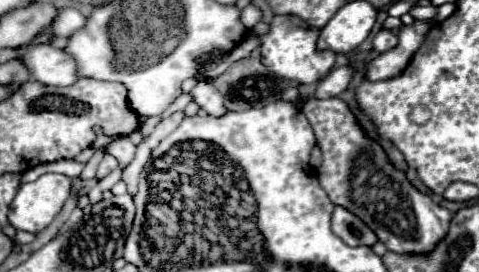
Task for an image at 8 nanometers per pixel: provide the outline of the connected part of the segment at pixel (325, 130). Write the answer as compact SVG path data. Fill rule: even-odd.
M311 98L305 102L303 108L305 108L305 116L309 118L309 122L313 126L319 148L323 152L323 166L319 168L319 182L321 182L323 190L327 192L327 196L331 198L331 202L347 208L357 218L361 218L391 252L421 254L421 252L433 250L433 246L445 236L445 230L449 228L451 212L441 208L439 204L435 204L431 200L431 196L427 196L425 192L419 192L407 180L405 172L397 170L391 164L383 146L377 140L367 136L367 132L359 126L357 118L353 116L353 112L345 100L341 100L341 98L327 98L327 100Z

